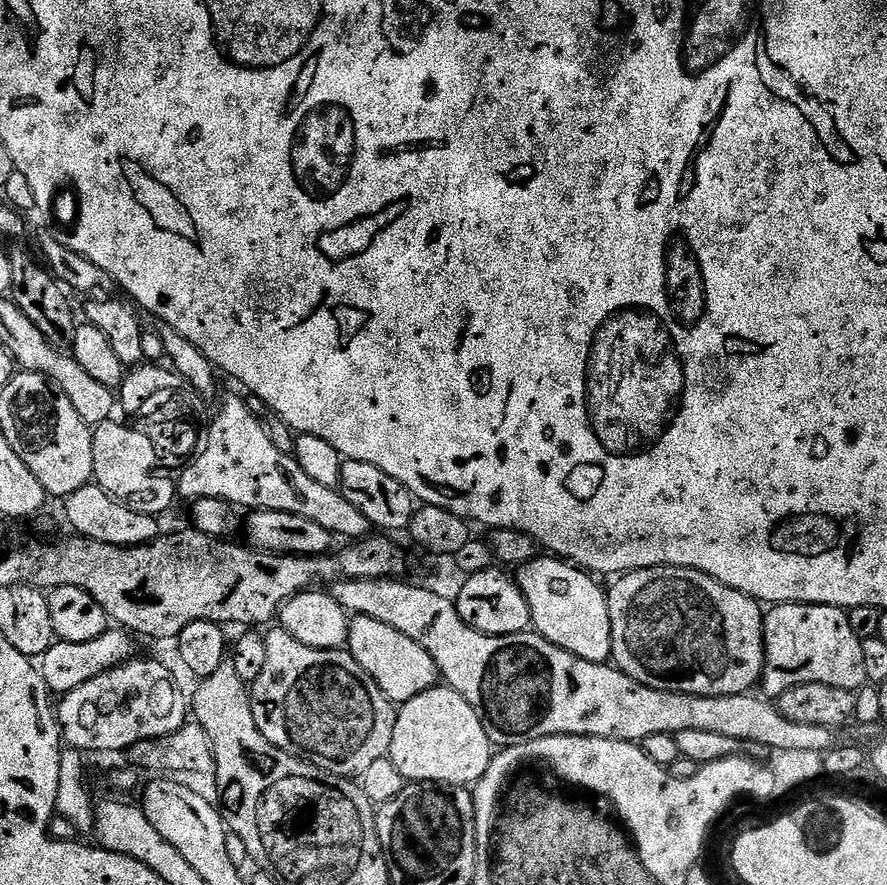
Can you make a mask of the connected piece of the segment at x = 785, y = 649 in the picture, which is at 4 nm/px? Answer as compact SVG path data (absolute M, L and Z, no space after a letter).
M778 604L767 609L764 617L763 695L778 698L783 692L799 684L825 684L851 692L868 684L862 640L850 627L850 618L845 609L825 604Z

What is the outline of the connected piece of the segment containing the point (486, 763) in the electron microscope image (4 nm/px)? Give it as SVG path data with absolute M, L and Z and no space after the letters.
M437 686L399 705L394 738L388 756L405 781L433 786L473 786L484 779L494 755L494 745L478 714L447 686Z

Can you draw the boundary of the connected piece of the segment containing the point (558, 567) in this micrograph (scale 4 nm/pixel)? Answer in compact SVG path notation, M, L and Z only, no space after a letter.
M551 554L519 565L514 579L532 611L531 627L554 646L595 664L612 655L612 627L605 589L595 584L585 569Z

